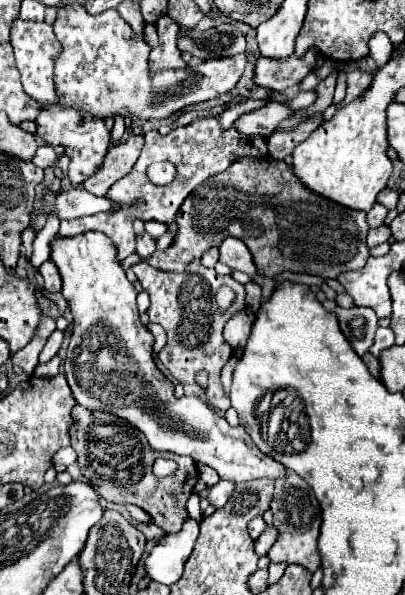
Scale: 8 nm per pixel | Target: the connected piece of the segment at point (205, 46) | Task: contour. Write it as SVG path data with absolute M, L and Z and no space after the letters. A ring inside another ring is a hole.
M226 21L208 31L190 29L190 37L180 39L178 43L182 51L188 51L202 61L232 57L246 51L246 37L238 31L234 21Z

